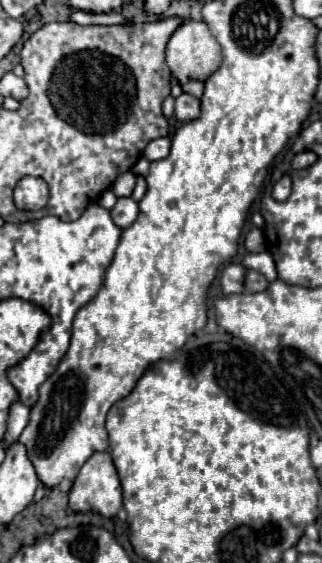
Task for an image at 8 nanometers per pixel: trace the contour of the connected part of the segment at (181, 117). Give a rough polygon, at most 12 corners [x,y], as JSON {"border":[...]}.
{"border":[[182,93],[174,117],[182,123],[200,117],[200,99]]}

